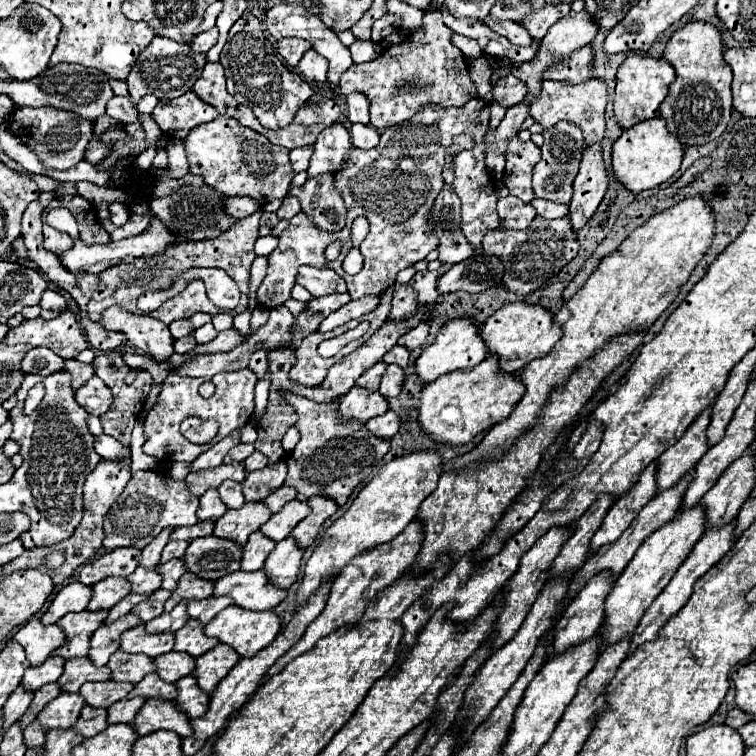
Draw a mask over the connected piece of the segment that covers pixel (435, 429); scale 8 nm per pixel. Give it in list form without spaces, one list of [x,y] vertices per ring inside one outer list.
[[[487,355],[479,365],[465,371],[453,371],[443,375],[435,383],[429,383],[421,391],[419,401],[419,427],[421,433],[435,443],[463,445],[469,443],[477,433],[487,431],[491,425],[503,421],[517,399],[521,399],[525,387],[517,375],[505,375],[497,367],[497,357]]]

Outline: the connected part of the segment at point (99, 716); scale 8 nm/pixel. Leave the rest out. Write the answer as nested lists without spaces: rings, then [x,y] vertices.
[[[85,705],[77,723],[71,729],[77,731],[79,735],[83,735],[83,737],[93,737],[107,727],[105,717],[107,717],[107,709],[95,709],[95,707]]]

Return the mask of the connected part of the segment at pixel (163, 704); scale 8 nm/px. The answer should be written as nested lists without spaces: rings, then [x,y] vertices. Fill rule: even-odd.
[[[147,699],[147,703],[139,709],[131,725],[137,735],[147,735],[159,729],[175,731],[181,737],[191,735],[189,717],[183,715],[183,711],[173,701],[163,699]]]

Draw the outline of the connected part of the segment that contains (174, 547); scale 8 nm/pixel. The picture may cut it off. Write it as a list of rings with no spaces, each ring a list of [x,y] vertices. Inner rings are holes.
[[[169,541],[161,553],[161,561],[167,563],[173,557],[183,557],[187,545],[189,545],[189,541]]]

